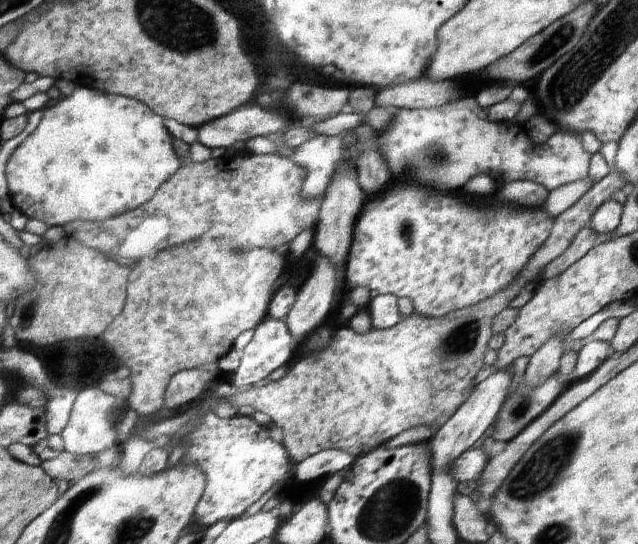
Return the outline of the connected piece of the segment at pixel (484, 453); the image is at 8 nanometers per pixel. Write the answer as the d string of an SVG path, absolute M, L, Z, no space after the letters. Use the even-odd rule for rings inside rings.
M469 448L465 451L459 459L453 462L449 474L453 476L453 480L456 481L469 481L473 485L476 485L477 480L481 480L481 474L483 470L487 468L489 464L490 455L488 454L487 448Z

